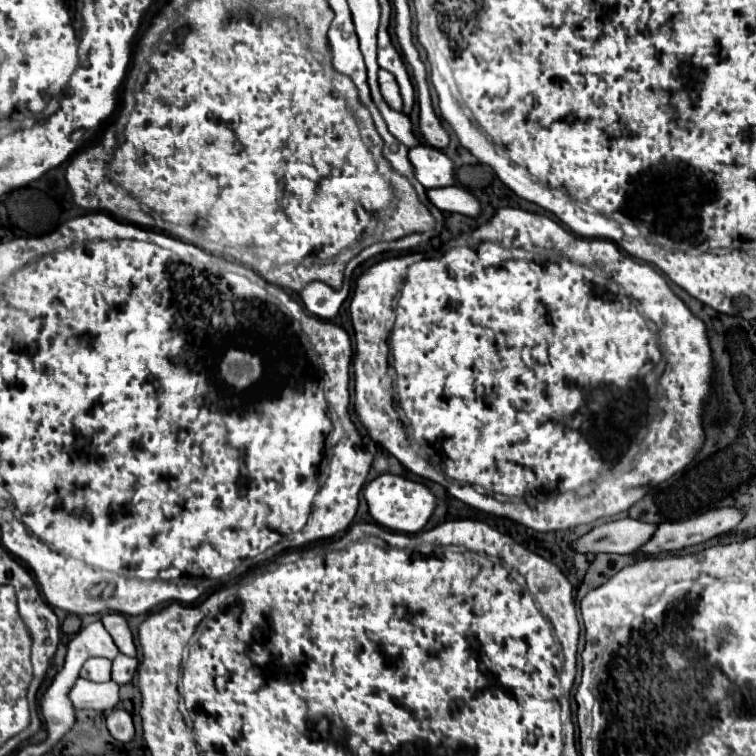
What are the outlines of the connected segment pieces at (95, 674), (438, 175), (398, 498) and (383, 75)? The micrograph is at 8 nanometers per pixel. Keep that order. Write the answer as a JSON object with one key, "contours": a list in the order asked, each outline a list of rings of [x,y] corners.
{"contours":[[[[90,658],[82,666],[80,676],[88,678],[92,682],[108,682],[110,680],[110,666],[112,666],[112,662],[108,658]]],[[[418,144],[410,148],[408,158],[414,168],[414,178],[424,188],[438,188],[438,186],[454,184],[454,164],[442,150],[434,150],[432,146]]],[[[382,474],[382,476],[374,478],[364,488],[364,498],[368,502],[370,516],[380,526],[384,526],[388,530],[396,530],[396,532],[406,532],[406,534],[420,532],[436,508],[436,498],[424,484],[412,482],[402,476],[394,476],[394,474]]],[[[380,70],[378,84],[380,84],[380,92],[382,92],[382,98],[386,100],[386,104],[390,104],[394,110],[402,110],[402,96],[400,96],[396,78],[390,72]]]]}

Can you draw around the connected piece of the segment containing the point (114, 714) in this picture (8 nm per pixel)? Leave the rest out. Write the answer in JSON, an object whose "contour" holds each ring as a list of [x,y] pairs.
{"contour":[[[120,708],[112,710],[106,720],[108,720],[108,730],[116,740],[120,740],[120,742],[132,740],[134,724],[132,724],[132,716],[126,710],[120,710]]]}

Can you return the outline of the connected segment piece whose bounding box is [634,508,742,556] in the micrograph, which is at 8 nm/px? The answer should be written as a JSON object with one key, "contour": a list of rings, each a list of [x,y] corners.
{"contour":[[[716,508],[682,522],[662,522],[650,536],[650,540],[642,544],[634,554],[654,556],[696,546],[722,532],[732,530],[740,520],[742,512],[738,508]]]}

